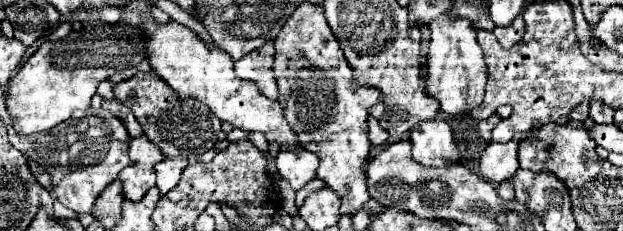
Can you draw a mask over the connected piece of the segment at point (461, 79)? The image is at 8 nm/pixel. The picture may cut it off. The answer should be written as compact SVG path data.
M441 17L431 23L431 45L429 45L429 77L427 93L441 103L441 111L447 115L467 115L471 109L481 105L487 83L487 69L483 63L483 51L477 43L477 29L467 19Z

